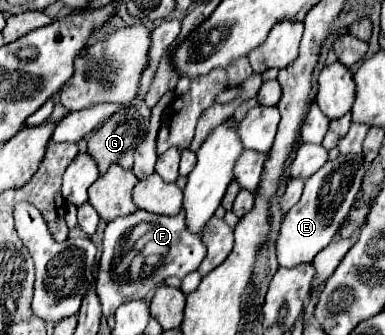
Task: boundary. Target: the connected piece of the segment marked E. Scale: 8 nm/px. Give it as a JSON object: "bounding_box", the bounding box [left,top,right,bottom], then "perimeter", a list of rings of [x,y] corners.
{"bounding_box":[276,154,368,268],"perimeter":[[[340,154],[306,180],[304,194],[300,202],[286,212],[276,240],[276,256],[282,268],[294,268],[302,262],[312,262],[314,256],[332,242],[354,204],[366,166],[368,164],[364,162],[362,154]]]}

